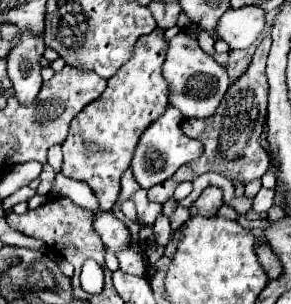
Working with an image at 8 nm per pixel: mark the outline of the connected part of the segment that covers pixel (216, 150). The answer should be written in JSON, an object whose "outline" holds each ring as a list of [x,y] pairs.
{"outline":[[[264,38],[257,47],[252,58],[250,68],[246,70],[244,76],[240,76],[226,92],[218,114],[204,118],[204,120],[184,120],[182,124],[182,132],[190,138],[196,138],[204,144],[204,154],[200,158],[196,158],[194,162],[188,162],[182,166],[182,170],[178,170],[172,178],[168,178],[166,182],[152,186],[148,190],[148,198],[152,202],[164,204],[166,200],[172,198],[176,186],[180,182],[192,182],[194,178],[206,174],[206,172],[220,172],[226,178],[242,178],[244,182],[250,182],[254,178],[260,178],[268,166],[268,154],[264,152],[264,148],[260,146],[258,138],[262,134],[262,124],[266,120],[266,102],[268,102],[268,80],[266,80],[266,58],[268,58],[268,50],[272,44],[271,38]]]}

